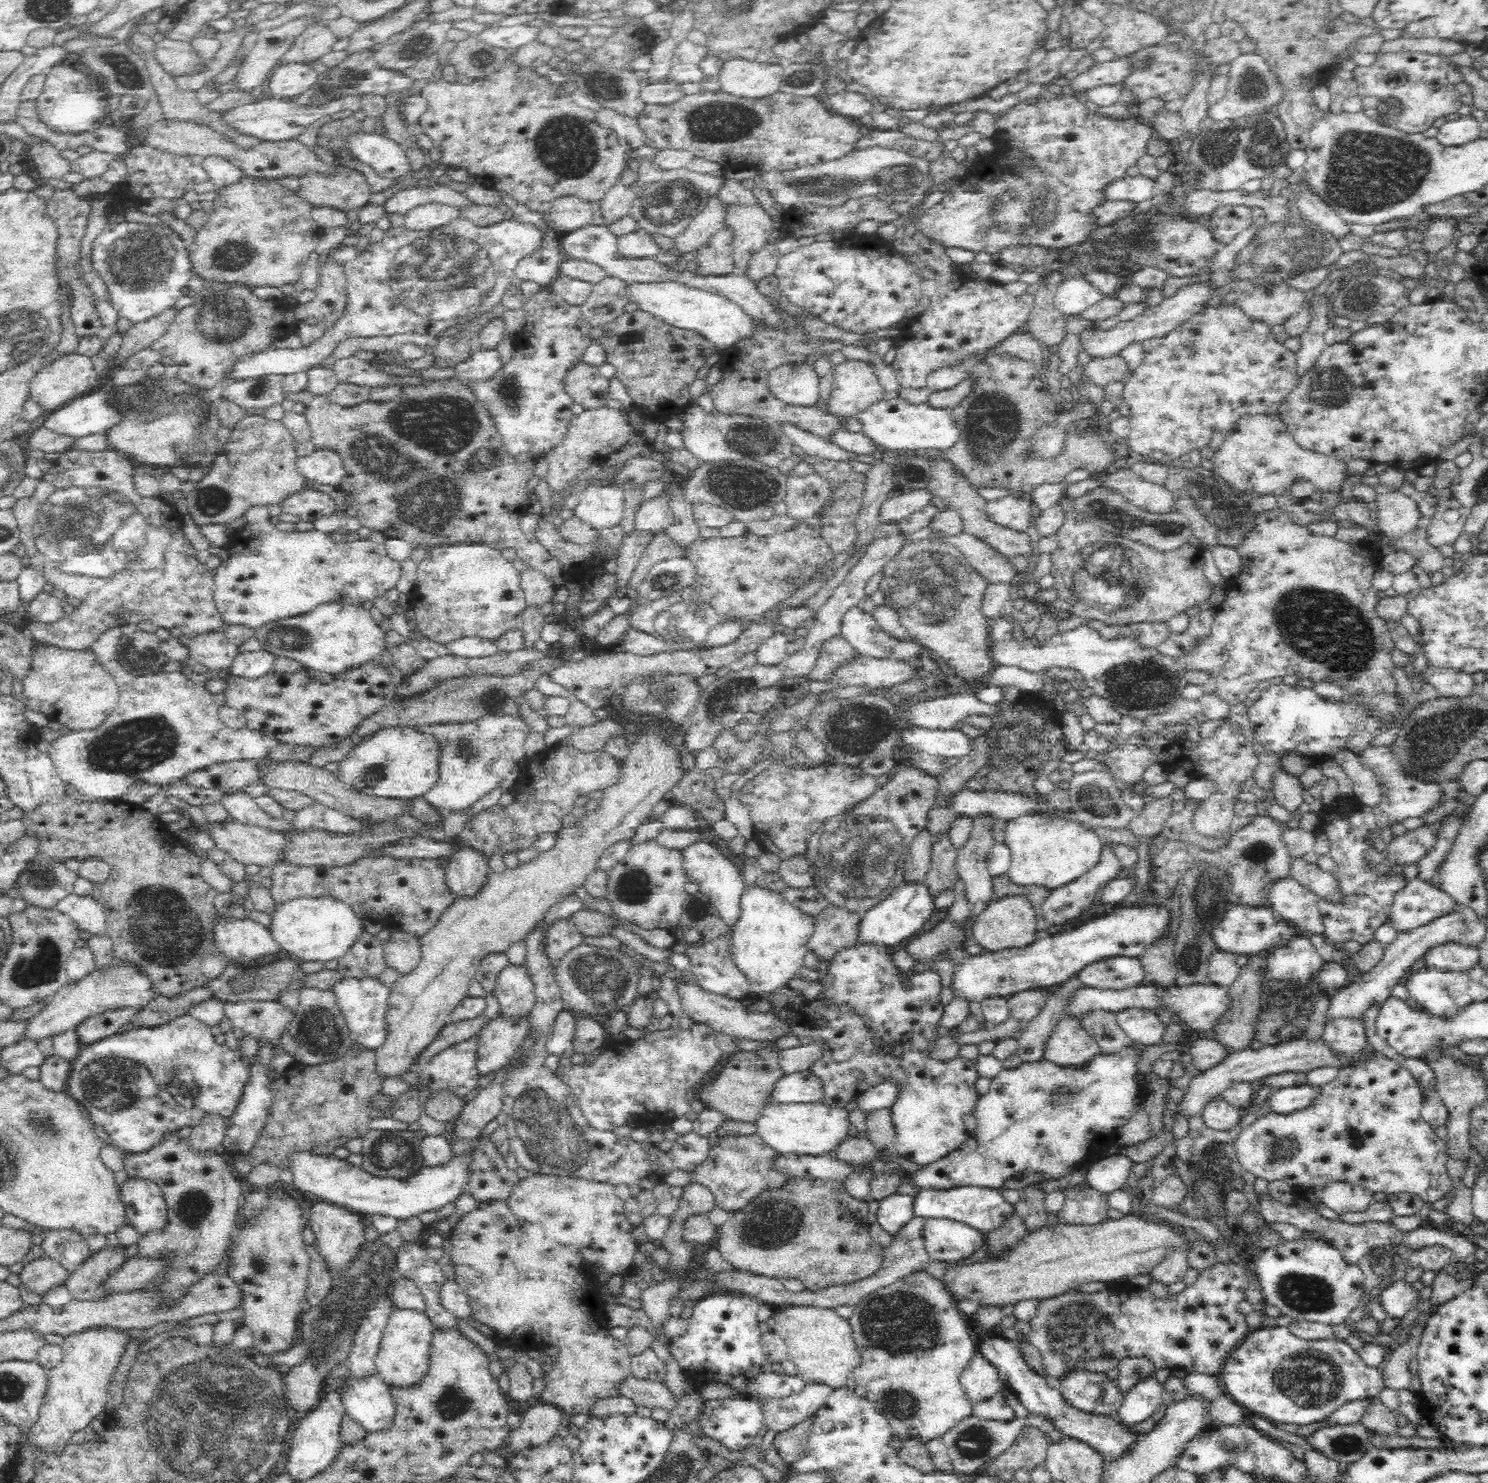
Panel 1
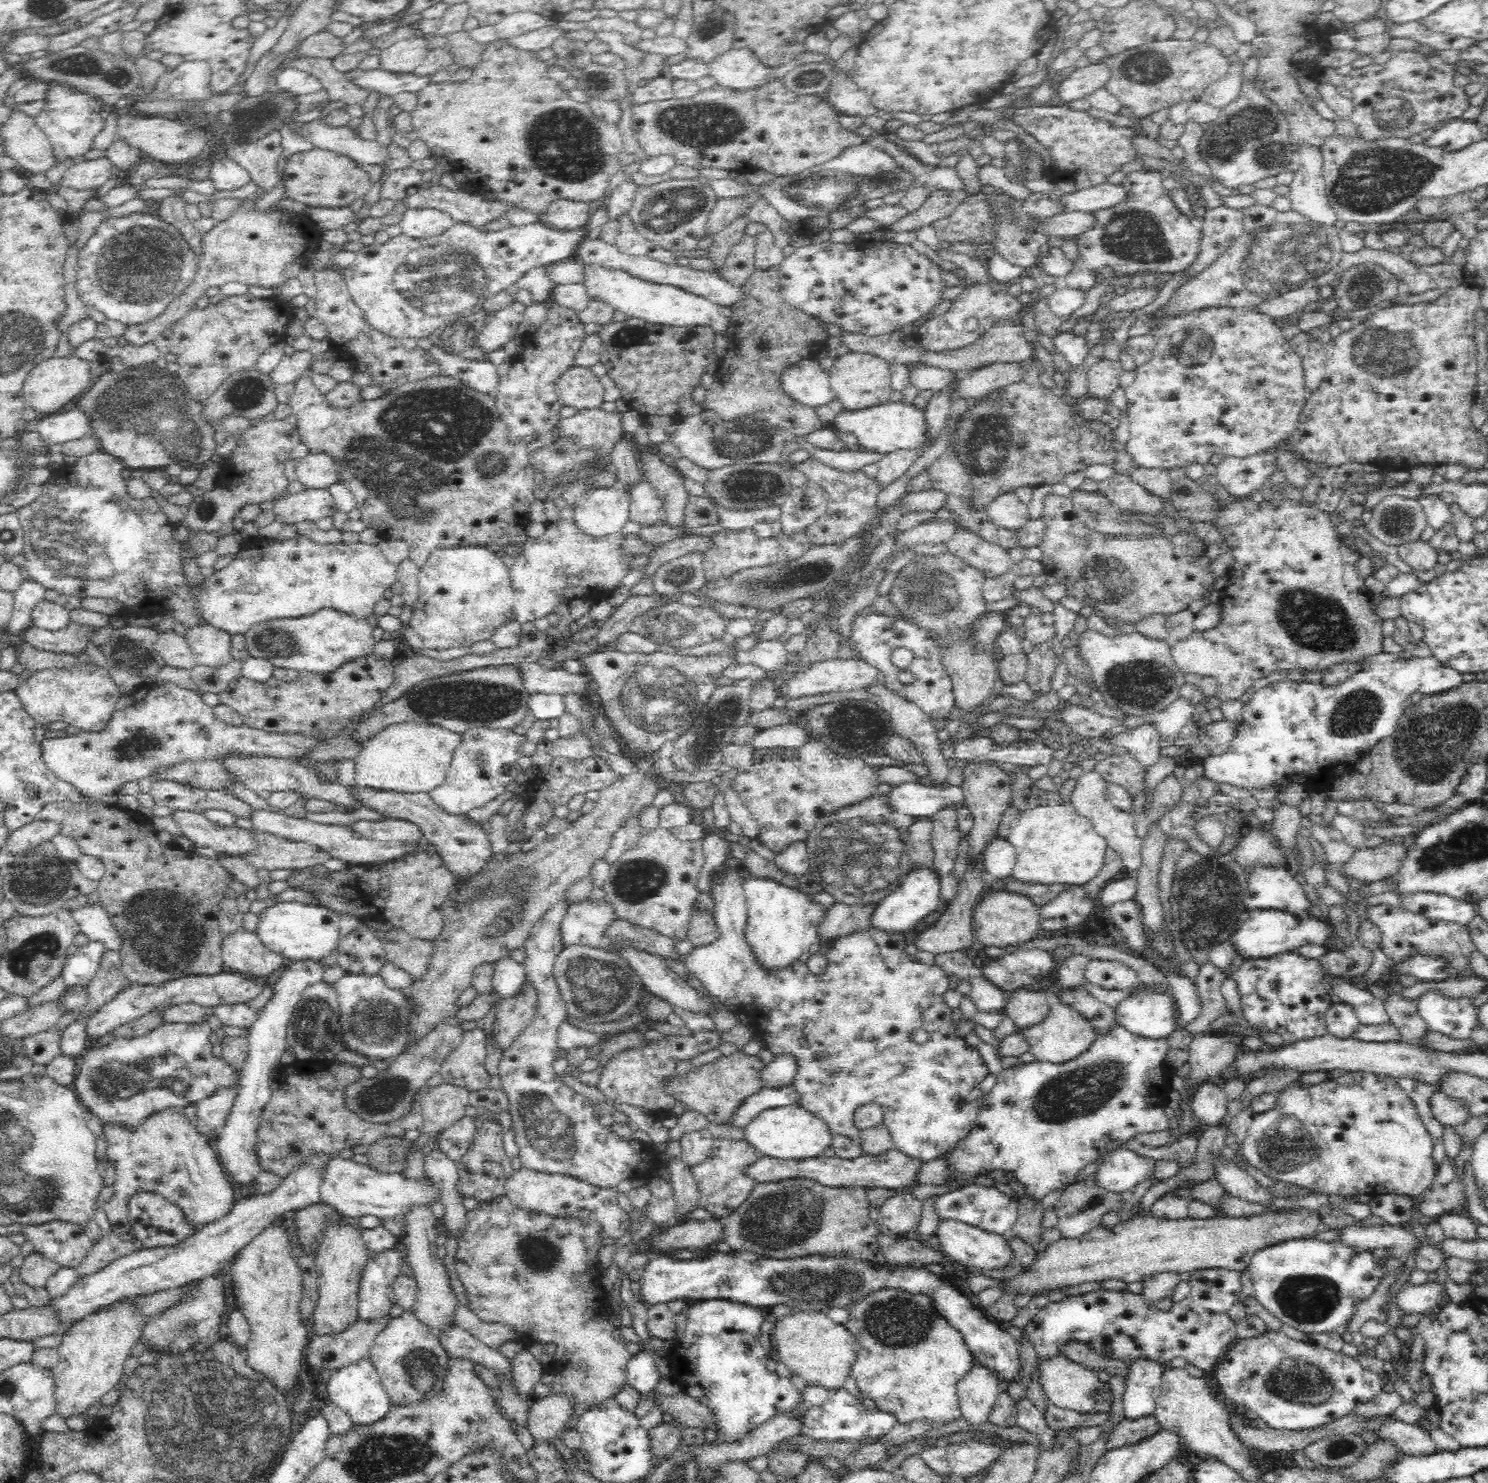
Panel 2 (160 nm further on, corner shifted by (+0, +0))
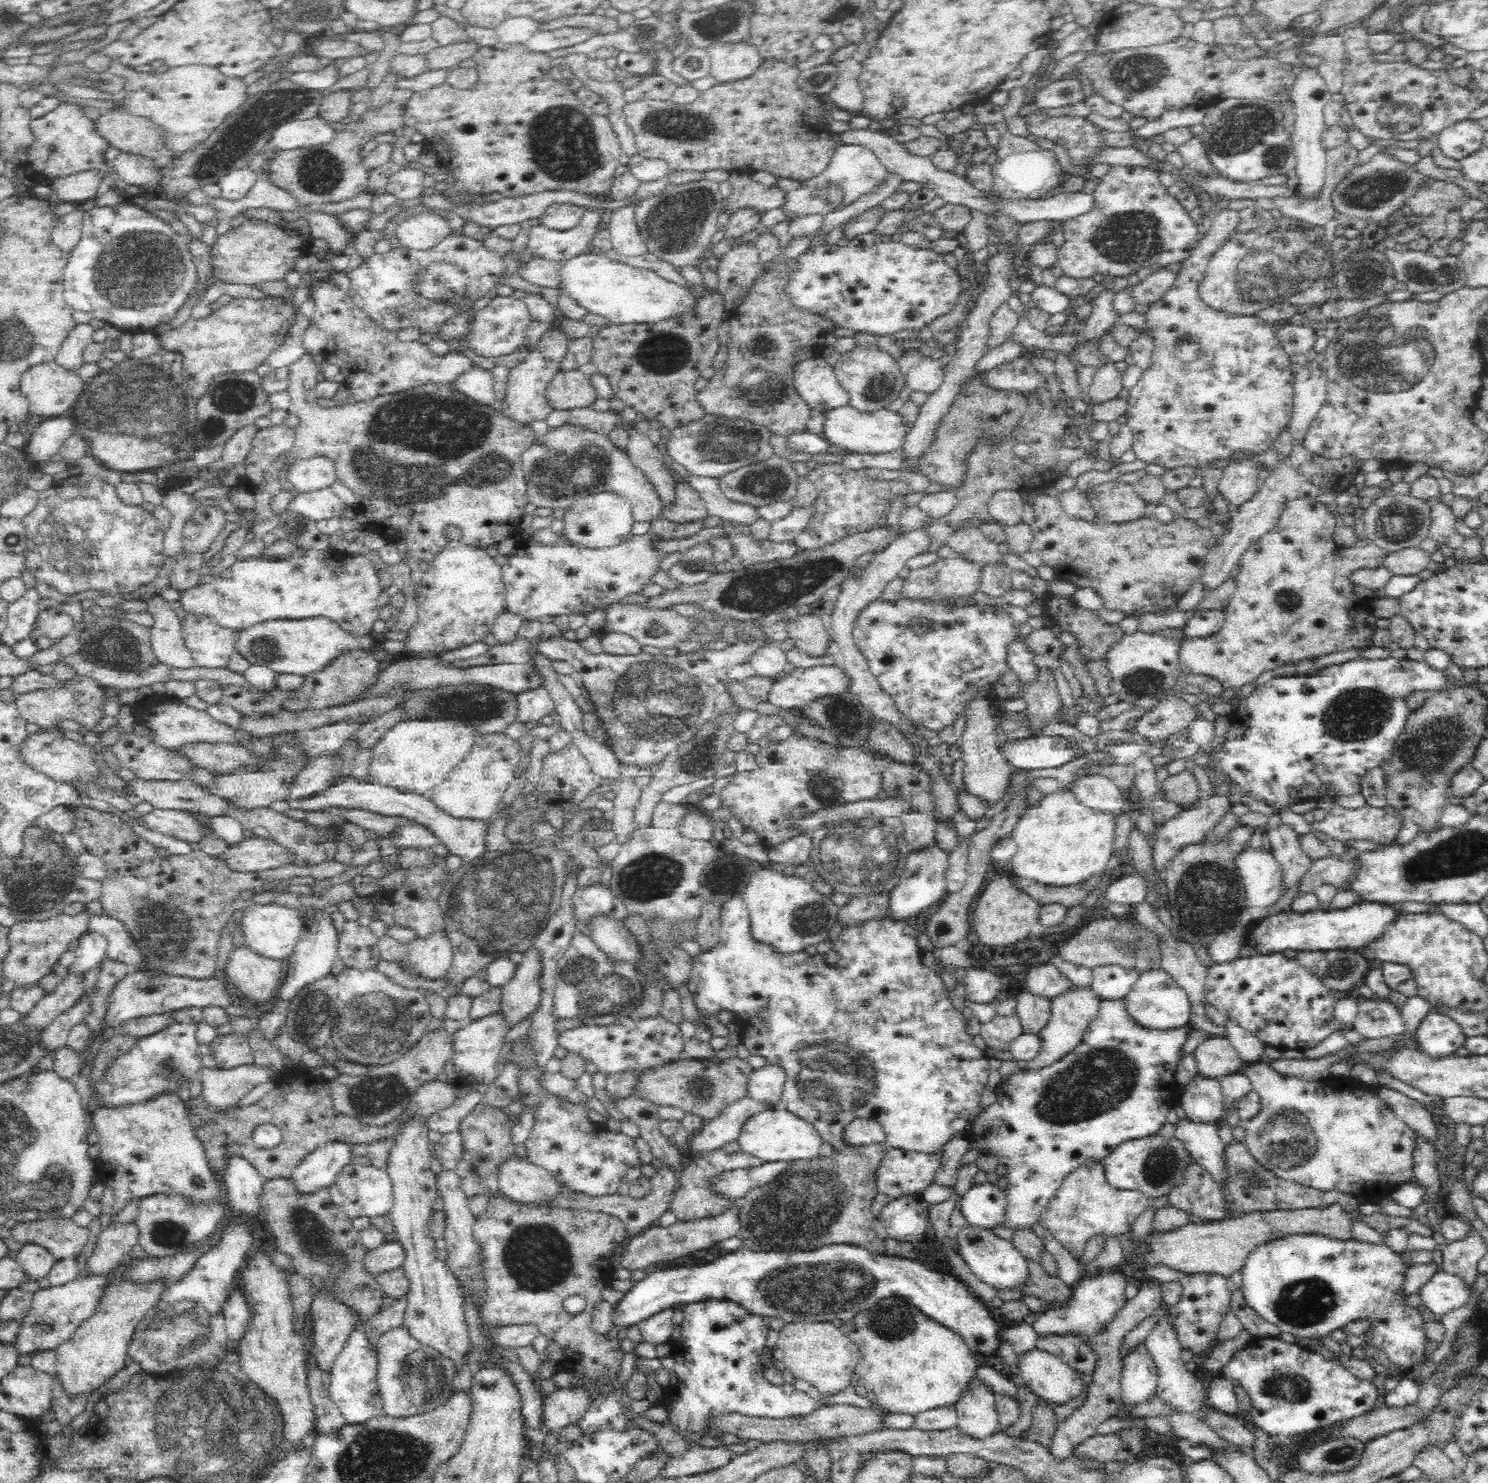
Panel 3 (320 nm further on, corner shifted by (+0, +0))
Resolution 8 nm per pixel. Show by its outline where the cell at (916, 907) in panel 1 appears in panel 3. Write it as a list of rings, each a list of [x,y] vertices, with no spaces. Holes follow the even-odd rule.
[[[935,844],[927,849],[911,852],[898,886],[889,892],[887,917],[895,924],[906,922],[909,918],[917,917],[931,905],[944,901],[947,895],[944,878],[947,866],[946,855]]]

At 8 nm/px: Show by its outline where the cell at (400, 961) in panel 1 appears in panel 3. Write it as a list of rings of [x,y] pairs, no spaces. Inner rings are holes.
[[[444,933],[404,943],[385,935],[378,938],[378,947],[382,959],[387,962],[396,962],[402,969],[429,980],[442,979],[452,963],[452,950]]]

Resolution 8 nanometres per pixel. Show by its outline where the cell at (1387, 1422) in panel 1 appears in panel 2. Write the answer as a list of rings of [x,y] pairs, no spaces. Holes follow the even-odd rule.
[[[1393,1416],[1379,1420],[1381,1420],[1377,1429],[1379,1438],[1392,1442],[1400,1453],[1419,1456],[1437,1450],[1433,1440],[1418,1424],[1405,1424]]]

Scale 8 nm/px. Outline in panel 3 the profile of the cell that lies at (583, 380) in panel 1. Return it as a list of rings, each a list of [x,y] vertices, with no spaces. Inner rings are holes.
[[[579,369],[560,371],[548,385],[547,399],[556,410],[591,407],[599,396],[589,376]]]

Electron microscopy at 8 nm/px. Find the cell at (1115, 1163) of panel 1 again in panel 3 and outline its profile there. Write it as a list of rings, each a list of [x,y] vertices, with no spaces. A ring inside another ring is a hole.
[[[1159,1134],[1120,1143],[1102,1158],[1106,1182],[1118,1191],[1139,1191],[1149,1199],[1168,1195],[1172,1184],[1180,1180],[1186,1164],[1187,1150],[1176,1137],[1166,1139]]]

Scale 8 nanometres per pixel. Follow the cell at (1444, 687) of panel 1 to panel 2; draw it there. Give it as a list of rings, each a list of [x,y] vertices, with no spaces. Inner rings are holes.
[[[1432,656],[1398,659],[1383,665],[1372,663],[1367,670],[1352,674],[1346,682],[1332,688],[1322,687],[1320,683],[1291,681],[1287,678],[1271,683],[1257,690],[1245,703],[1242,722],[1238,725],[1238,737],[1228,752],[1204,759],[1204,774],[1206,778],[1218,783],[1224,782],[1250,790],[1268,784],[1286,785],[1290,780],[1303,784],[1310,792],[1326,790],[1336,778],[1353,769],[1354,762],[1367,754],[1369,748],[1396,731],[1403,706],[1408,703],[1410,694],[1442,694],[1464,683],[1459,670],[1439,664]]]

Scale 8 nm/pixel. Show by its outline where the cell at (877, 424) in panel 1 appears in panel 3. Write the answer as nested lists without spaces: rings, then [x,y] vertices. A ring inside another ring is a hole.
[[[844,405],[825,413],[824,434],[831,444],[841,447],[843,452],[863,454],[885,454],[901,450],[911,425],[904,416],[886,408],[870,412],[860,412],[852,405]]]

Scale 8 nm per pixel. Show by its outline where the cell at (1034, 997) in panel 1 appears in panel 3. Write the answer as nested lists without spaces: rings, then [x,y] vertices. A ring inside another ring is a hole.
[[[1028,991],[1016,993],[1014,1016],[1020,1021],[1022,1032],[1037,1034],[1051,1016],[1051,1000]]]

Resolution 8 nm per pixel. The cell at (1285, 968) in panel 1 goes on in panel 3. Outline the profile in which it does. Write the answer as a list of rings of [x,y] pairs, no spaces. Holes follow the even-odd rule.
[[[1282,953],[1238,957],[1225,964],[1213,964],[1207,968],[1204,990],[1208,1004],[1224,1013],[1226,1018],[1231,1017],[1242,1028],[1258,1037],[1262,1043],[1272,1045],[1281,1052],[1287,1050],[1304,1052],[1314,1049],[1332,1032],[1342,1028],[1332,1017],[1338,999],[1335,991],[1324,985],[1324,981],[1312,973],[1312,969],[1302,965],[1296,957],[1287,958]]]

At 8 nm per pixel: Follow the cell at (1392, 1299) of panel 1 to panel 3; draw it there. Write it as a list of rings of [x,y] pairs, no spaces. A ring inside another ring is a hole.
[[[1436,1271],[1422,1288],[1418,1296],[1426,1310],[1435,1316],[1443,1315],[1454,1306],[1462,1306],[1468,1300],[1468,1289],[1457,1276],[1441,1271]]]

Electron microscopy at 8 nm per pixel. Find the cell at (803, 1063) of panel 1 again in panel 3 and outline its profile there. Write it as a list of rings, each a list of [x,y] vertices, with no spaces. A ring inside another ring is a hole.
[[[767,1062],[765,1066],[752,1071],[748,1083],[749,1095],[778,1104],[786,1079],[787,1072],[783,1066]]]

